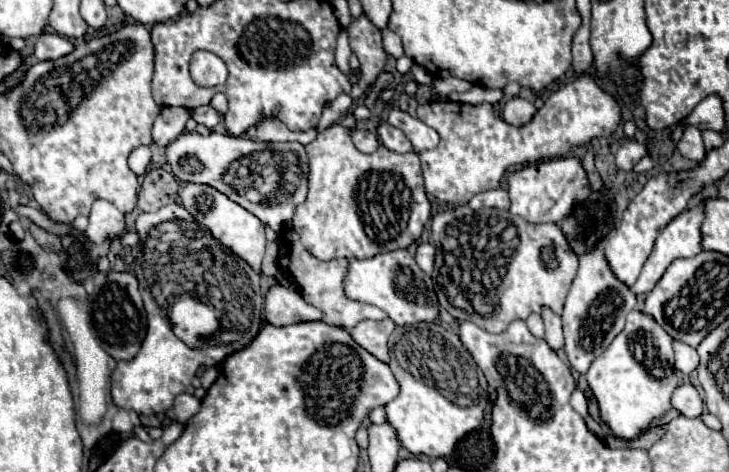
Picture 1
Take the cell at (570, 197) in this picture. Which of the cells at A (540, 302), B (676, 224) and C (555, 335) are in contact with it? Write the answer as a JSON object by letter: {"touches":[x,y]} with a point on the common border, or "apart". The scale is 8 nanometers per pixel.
{"A":{"touches":[531,222]},"B":"apart","C":"apart"}

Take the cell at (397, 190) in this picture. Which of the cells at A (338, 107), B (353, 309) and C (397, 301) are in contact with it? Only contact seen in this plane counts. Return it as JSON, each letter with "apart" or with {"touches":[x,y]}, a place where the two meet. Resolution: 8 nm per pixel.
{"A":{"touches":[328,126]},"B":{"touches":[311,252]},"C":{"touches":[376,254]}}

